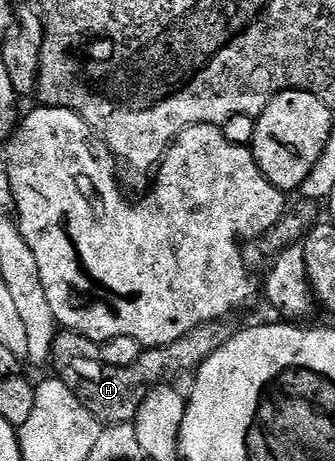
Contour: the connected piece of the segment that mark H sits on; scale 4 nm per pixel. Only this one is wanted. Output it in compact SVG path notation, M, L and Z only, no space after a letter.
M232 319L206 321L174 343L145 348L139 356L129 360L132 361L129 365L107 365L97 342L77 333L60 331L54 339L50 365L56 368L55 376L59 381L66 383L66 387L70 387L70 391L74 391L81 403L105 426L132 423L149 391L171 382L171 377L179 373L191 374L199 369L202 362L210 359L210 355L214 355L214 351L221 349L237 332L238 325Z

